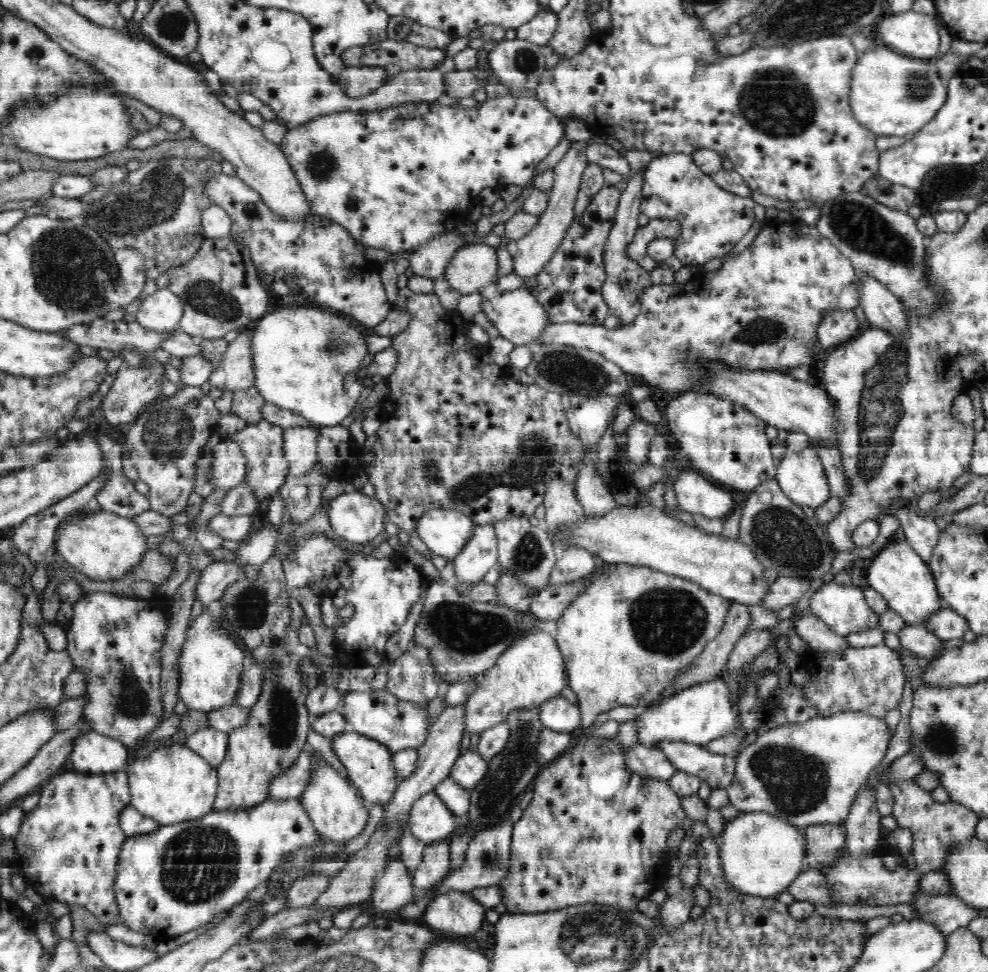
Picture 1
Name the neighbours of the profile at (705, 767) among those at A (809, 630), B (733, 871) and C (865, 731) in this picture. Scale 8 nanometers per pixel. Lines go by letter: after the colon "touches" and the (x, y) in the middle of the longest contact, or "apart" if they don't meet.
A: apart
B: apart
C: touches (734, 774)

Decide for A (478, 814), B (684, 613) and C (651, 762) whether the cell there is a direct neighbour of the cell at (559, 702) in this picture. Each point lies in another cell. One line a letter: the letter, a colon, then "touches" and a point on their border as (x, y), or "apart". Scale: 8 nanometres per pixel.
A: touches (539, 718)
B: touches (580, 713)
C: apart

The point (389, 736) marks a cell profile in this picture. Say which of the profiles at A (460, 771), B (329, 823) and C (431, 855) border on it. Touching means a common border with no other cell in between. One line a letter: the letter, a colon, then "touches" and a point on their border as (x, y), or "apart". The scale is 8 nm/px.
A: apart
B: apart
C: apart

